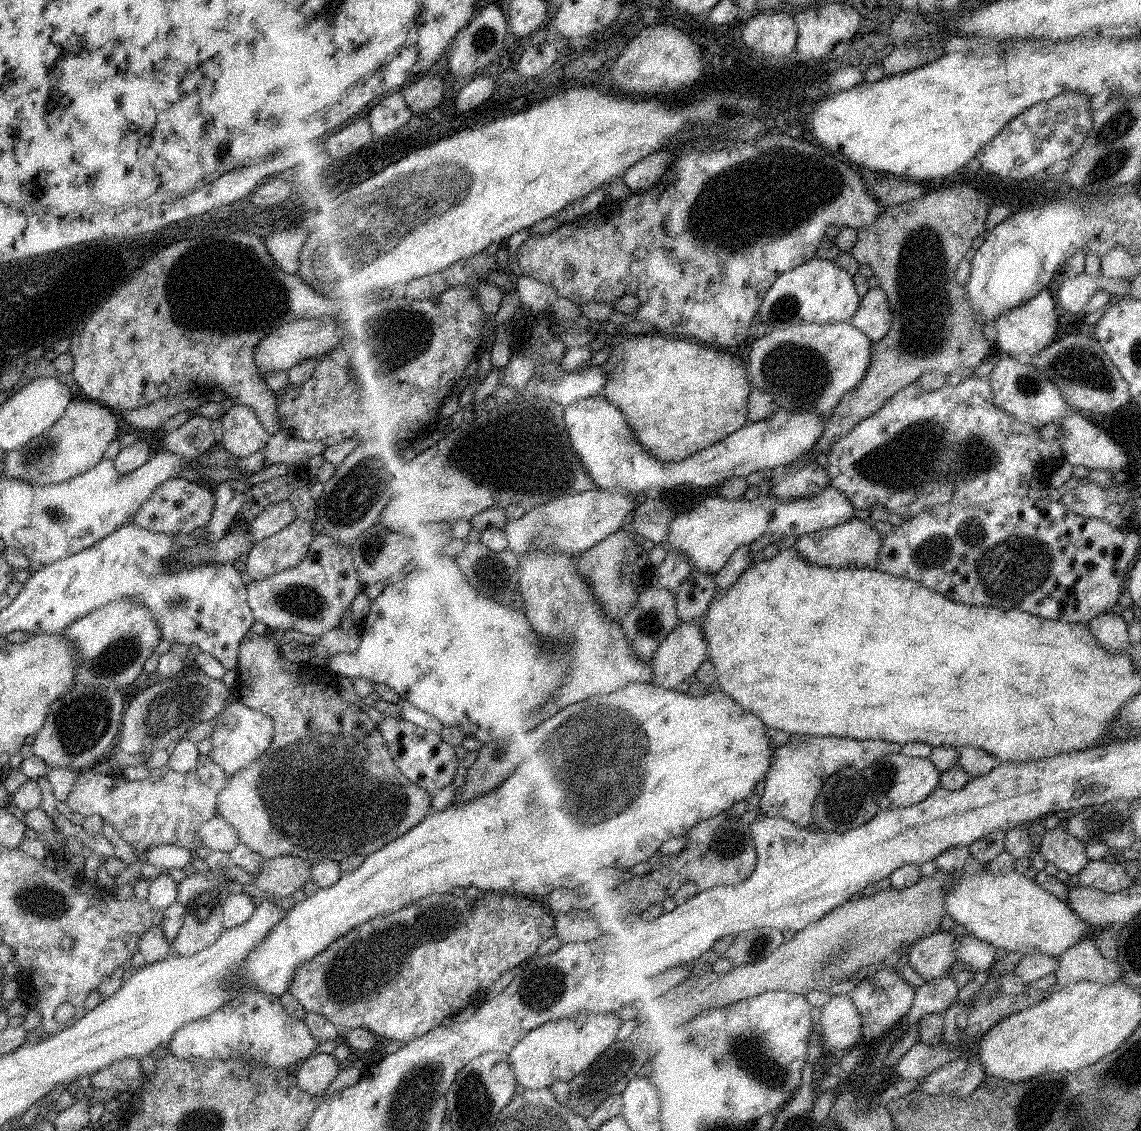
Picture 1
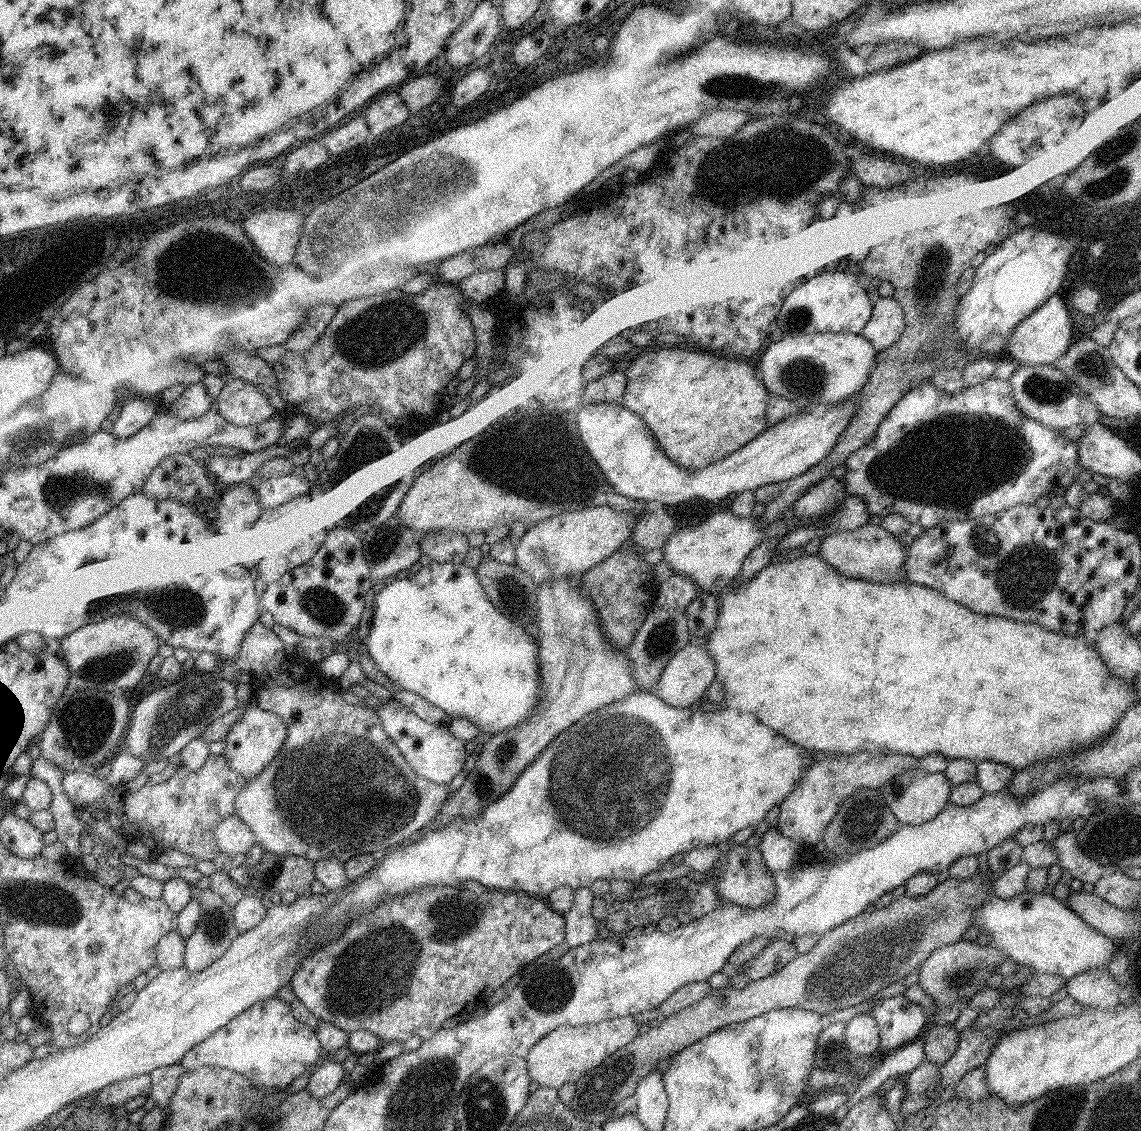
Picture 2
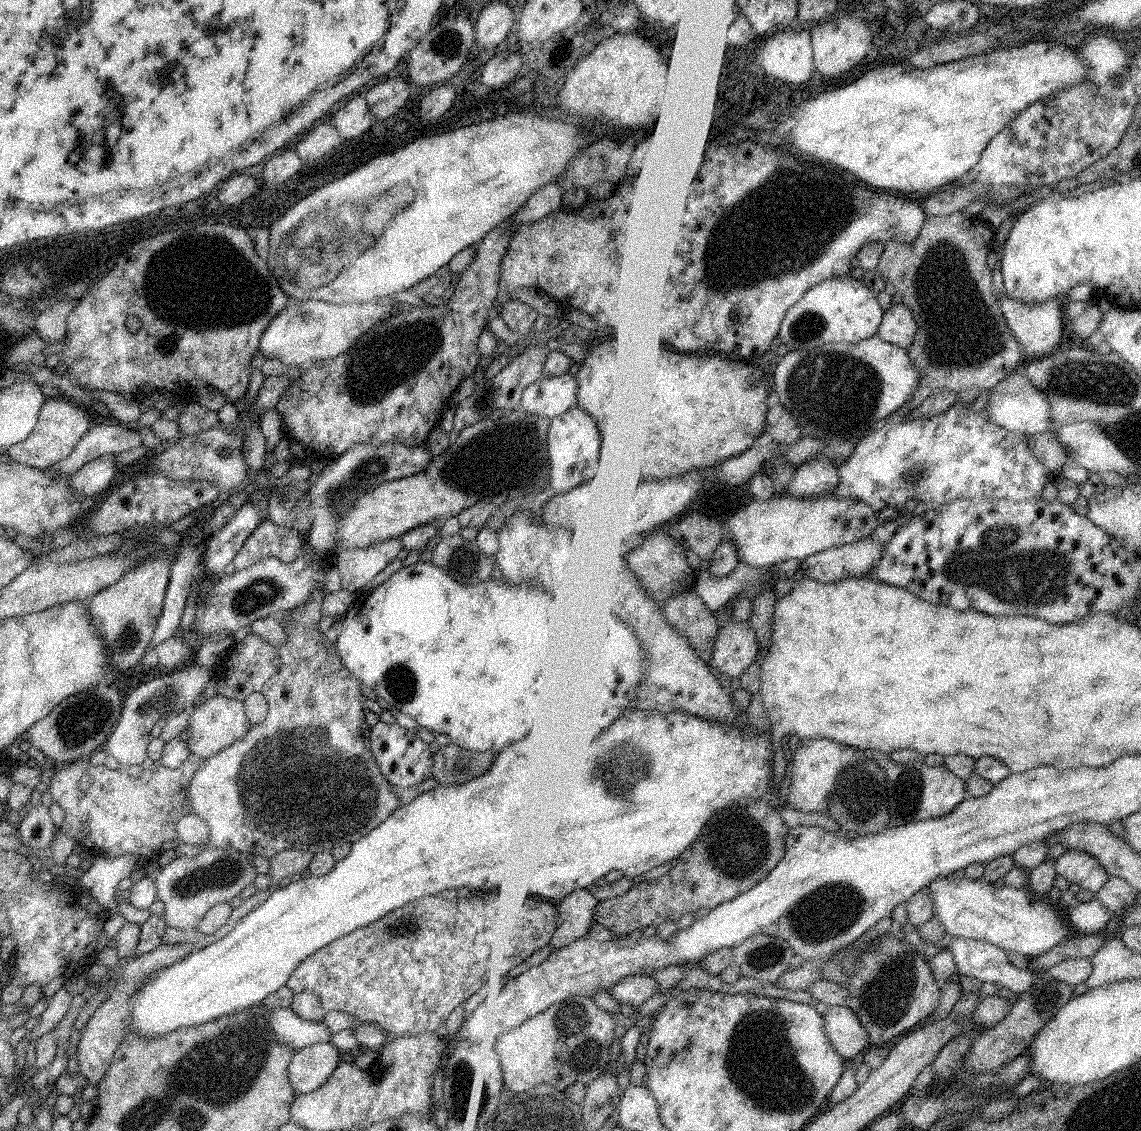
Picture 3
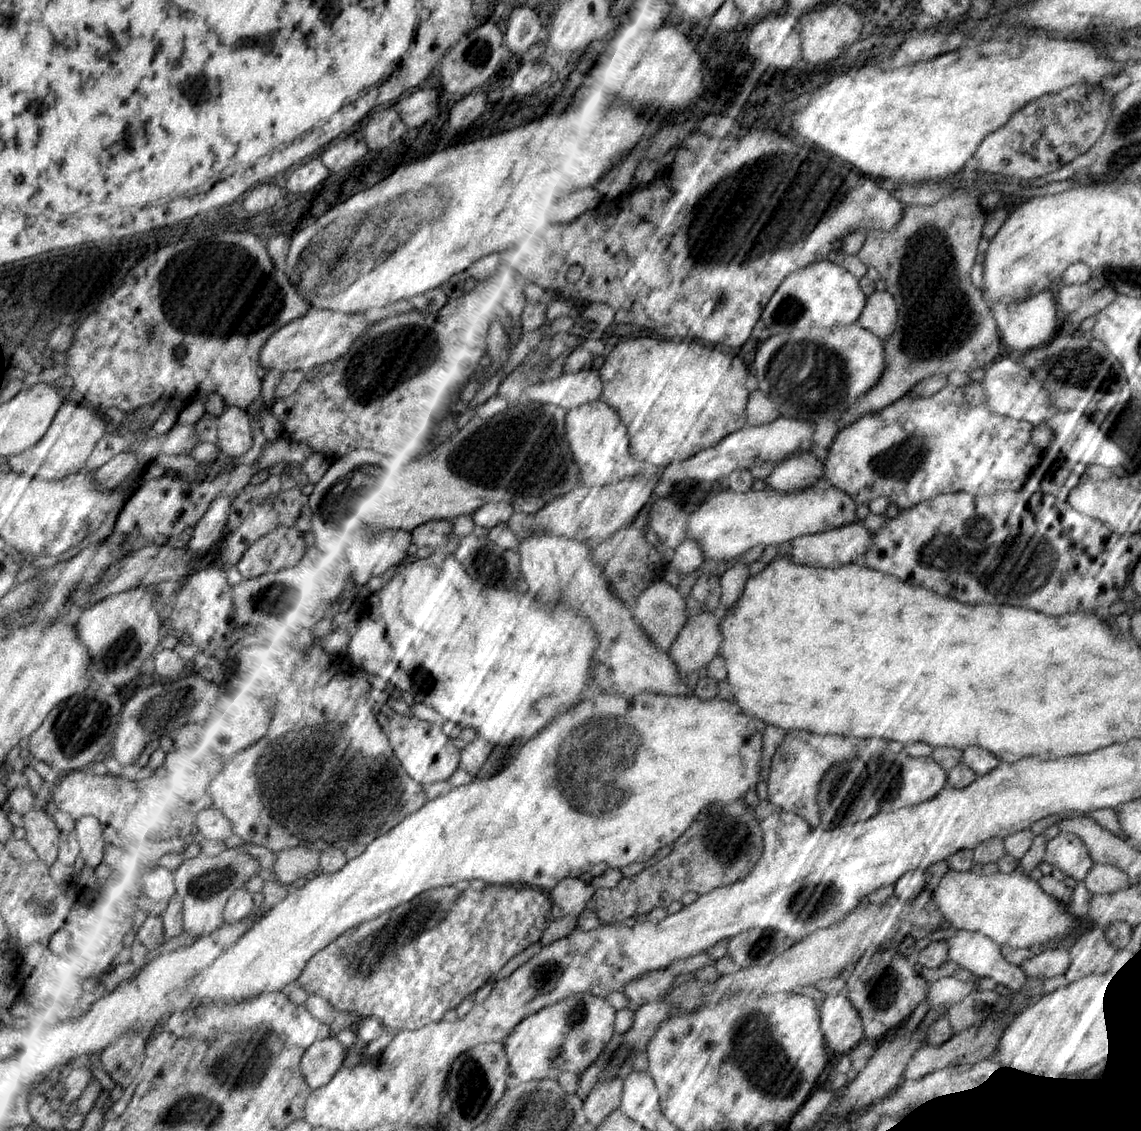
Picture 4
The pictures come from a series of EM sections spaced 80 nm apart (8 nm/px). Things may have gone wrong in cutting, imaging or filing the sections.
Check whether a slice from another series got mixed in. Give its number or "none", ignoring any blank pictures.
none

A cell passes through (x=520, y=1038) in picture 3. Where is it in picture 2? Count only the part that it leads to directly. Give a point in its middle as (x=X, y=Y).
(x=565, y=1055)

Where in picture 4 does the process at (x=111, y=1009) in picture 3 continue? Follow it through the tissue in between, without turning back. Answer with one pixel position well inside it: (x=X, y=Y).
(x=124, y=1061)

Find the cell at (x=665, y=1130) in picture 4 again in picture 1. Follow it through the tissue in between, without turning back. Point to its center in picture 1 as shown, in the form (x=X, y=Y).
(x=641, y=1106)

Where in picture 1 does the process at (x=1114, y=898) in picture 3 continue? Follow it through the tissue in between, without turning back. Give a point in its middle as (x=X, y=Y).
(x=1111, y=879)

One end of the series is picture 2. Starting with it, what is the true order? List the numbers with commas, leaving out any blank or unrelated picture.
2, 1, 4, 3

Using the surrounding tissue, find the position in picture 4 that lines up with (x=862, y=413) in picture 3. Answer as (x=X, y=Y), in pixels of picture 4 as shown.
(x=840, y=401)

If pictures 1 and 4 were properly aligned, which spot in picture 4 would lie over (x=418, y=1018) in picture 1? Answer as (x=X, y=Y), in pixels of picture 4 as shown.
(x=420, y=1007)

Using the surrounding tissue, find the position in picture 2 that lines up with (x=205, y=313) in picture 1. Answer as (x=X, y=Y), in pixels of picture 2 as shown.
(x=190, y=295)

